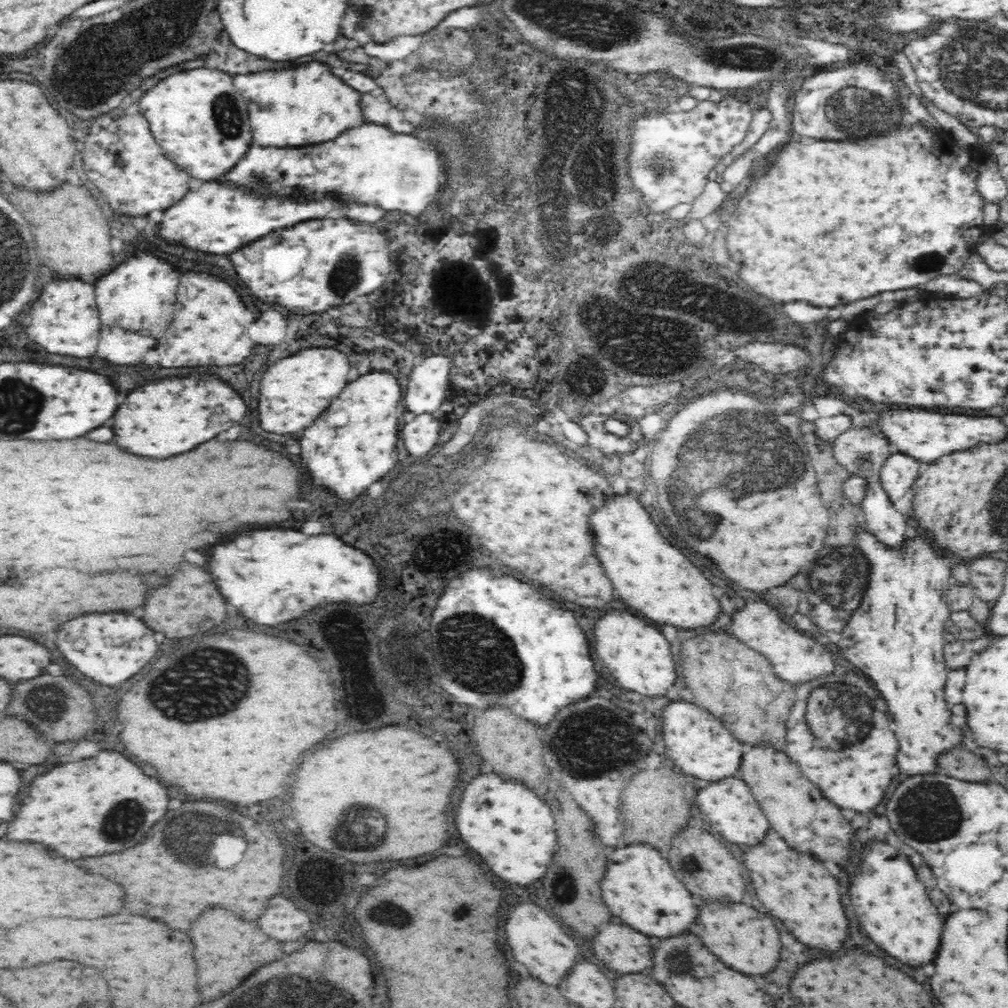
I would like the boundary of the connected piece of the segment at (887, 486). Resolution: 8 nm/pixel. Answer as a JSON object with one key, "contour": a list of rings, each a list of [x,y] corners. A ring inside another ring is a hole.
{"contour":[[[900,452],[890,455],[884,460],[877,477],[890,500],[895,503],[903,498],[919,477],[919,461]]]}

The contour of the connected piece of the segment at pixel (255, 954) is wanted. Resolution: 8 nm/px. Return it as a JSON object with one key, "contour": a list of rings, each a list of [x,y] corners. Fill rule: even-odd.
{"contour":[[[222,908],[202,912],[192,924],[190,938],[194,944],[194,960],[198,968],[198,990],[204,996],[222,996],[224,992],[230,992],[262,962],[276,960],[282,954],[282,942],[276,946],[276,940],[266,936],[256,924],[242,922],[234,912]]]}

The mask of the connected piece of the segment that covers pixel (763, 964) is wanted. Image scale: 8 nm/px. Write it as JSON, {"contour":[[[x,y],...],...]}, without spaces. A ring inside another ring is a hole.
{"contour":[[[726,900],[724,902],[704,902],[704,906],[698,912],[696,924],[700,924],[704,934],[706,934],[706,936],[702,936],[702,940],[706,940],[704,944],[726,966],[738,968],[740,972],[750,972],[752,976],[764,974],[764,972],[774,968],[778,954],[780,954],[780,936],[776,932],[772,918],[768,918],[766,914],[762,914],[762,912],[758,912],[746,904],[734,904],[730,908]],[[726,922],[728,922],[728,926],[726,926]],[[714,924],[720,924],[720,928],[714,928]]]}

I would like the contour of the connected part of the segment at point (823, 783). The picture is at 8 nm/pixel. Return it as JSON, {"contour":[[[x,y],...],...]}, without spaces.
{"contour":[[[874,712],[874,722],[872,722],[872,730],[864,726],[862,732],[867,735],[862,740],[862,744],[857,742],[840,742],[841,748],[822,748],[814,746],[814,748],[806,748],[798,752],[798,744],[792,744],[790,756],[794,756],[794,760],[798,760],[800,770],[804,772],[804,776],[818,784],[822,794],[838,804],[840,808],[850,808],[850,810],[858,810],[858,812],[868,812],[874,806],[880,804],[890,780],[892,780],[892,766],[896,766],[896,754],[898,754],[898,740],[894,736],[894,732],[890,730],[890,718],[884,712]]]}

